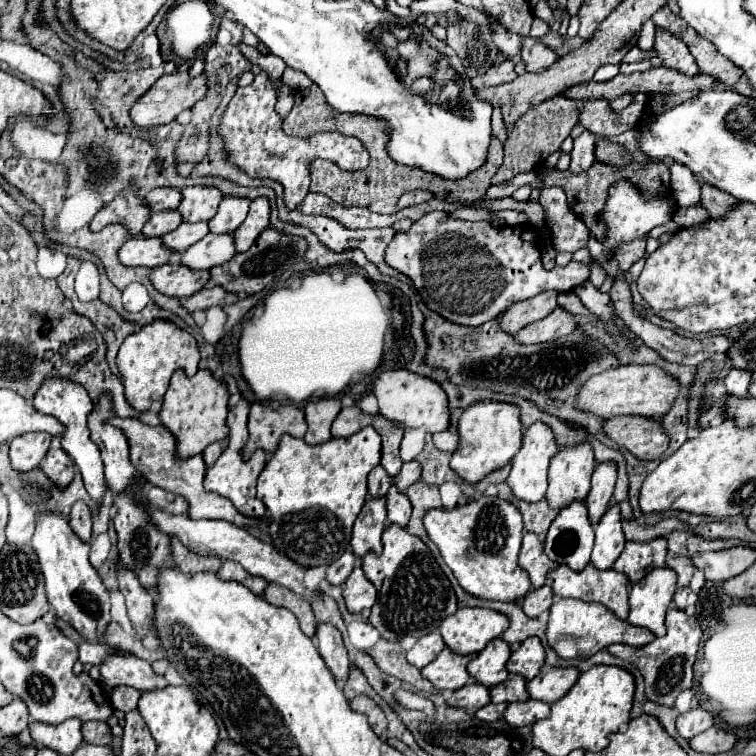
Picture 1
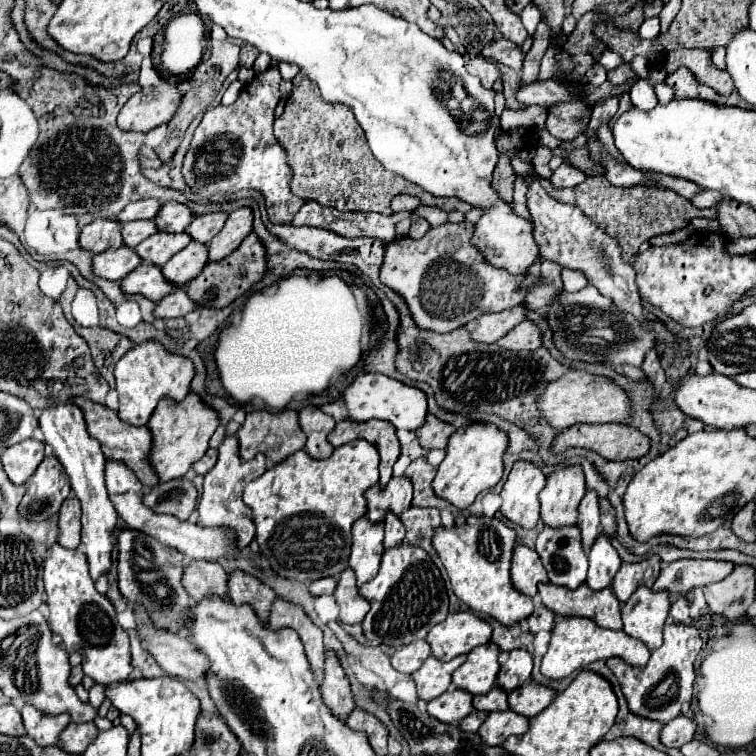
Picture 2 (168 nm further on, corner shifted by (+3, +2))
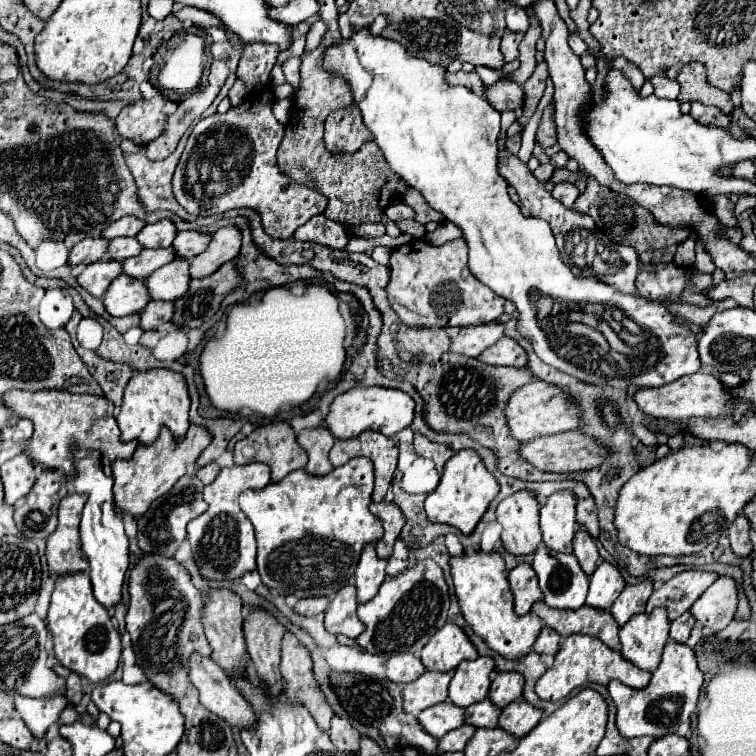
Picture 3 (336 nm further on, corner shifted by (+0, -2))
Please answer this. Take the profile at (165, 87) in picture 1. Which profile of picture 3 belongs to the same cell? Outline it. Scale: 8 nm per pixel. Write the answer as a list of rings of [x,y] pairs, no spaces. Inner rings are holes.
[[[157,95],[153,99],[139,99],[123,107],[117,115],[115,127],[121,137],[131,139],[135,145],[147,145],[157,139],[165,129],[165,113],[163,113],[165,97]]]

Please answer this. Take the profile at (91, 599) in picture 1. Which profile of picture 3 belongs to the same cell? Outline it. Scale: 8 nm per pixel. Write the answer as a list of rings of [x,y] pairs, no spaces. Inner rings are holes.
[[[71,573],[55,579],[55,591],[47,613],[47,627],[53,633],[55,659],[63,667],[91,679],[93,683],[103,681],[115,673],[121,657],[121,637],[113,627],[107,609],[95,601],[87,573]]]

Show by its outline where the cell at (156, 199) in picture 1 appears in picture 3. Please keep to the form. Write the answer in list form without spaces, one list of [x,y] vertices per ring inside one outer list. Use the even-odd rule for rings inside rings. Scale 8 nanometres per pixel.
[[[123,217],[123,219],[111,223],[101,235],[103,235],[103,239],[135,237],[141,229],[143,229],[143,221],[135,221],[135,217]]]

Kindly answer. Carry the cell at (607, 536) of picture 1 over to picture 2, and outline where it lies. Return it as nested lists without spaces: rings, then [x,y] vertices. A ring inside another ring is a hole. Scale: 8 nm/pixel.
[[[608,535],[596,537],[596,541],[592,543],[592,549],[588,553],[588,559],[590,559],[590,569],[588,569],[586,583],[590,585],[590,589],[598,591],[598,589],[608,587],[622,563],[622,559],[620,559],[618,551],[614,549]]]

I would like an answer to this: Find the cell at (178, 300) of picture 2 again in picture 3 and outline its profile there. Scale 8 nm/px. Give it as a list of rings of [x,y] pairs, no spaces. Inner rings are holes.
[[[149,301],[143,311],[139,313],[139,327],[143,331],[155,329],[171,319],[171,313],[175,313],[173,303],[169,301]]]

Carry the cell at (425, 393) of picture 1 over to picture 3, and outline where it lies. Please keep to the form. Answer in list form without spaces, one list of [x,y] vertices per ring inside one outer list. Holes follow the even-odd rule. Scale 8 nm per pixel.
[[[355,387],[335,397],[325,417],[325,427],[331,431],[335,439],[343,439],[343,441],[353,439],[367,429],[391,437],[397,431],[409,427],[409,423],[413,421],[413,409],[415,409],[415,401],[403,391],[383,389],[383,387]]]

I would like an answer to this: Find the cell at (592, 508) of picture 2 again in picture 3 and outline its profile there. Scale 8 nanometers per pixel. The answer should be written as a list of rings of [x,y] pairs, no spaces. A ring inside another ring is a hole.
[[[579,529],[573,539],[573,555],[577,557],[585,575],[591,575],[599,565],[599,553],[597,553],[595,539],[591,539],[589,533],[583,533],[583,529]]]

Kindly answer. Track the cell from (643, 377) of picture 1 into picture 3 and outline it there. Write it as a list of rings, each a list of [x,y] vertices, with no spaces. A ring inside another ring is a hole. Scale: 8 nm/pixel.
[[[533,381],[533,383],[527,383],[527,385],[515,389],[511,393],[509,401],[505,403],[503,413],[505,413],[505,419],[507,419],[509,433],[517,441],[531,441],[535,437],[565,433],[565,431],[579,427],[577,407],[569,403],[569,399],[565,397],[565,393],[561,389],[547,385],[543,381]]]

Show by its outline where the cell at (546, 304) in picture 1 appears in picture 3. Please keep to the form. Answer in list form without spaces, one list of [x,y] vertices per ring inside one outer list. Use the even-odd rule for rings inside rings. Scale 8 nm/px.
[[[483,323],[473,327],[463,327],[457,337],[451,339],[449,351],[465,357],[477,357],[483,349],[497,343],[503,335],[503,325],[499,323]]]

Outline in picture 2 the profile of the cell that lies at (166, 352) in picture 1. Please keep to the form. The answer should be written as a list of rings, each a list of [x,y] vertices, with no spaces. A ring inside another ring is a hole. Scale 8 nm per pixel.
[[[144,341],[120,357],[114,369],[114,377],[120,395],[118,417],[130,425],[146,425],[164,395],[176,401],[182,401],[188,395],[190,381],[194,377],[194,363],[188,357],[174,355],[160,341]]]

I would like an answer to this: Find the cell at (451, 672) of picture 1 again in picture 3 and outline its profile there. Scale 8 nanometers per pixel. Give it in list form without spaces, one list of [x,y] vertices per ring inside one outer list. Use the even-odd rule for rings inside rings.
[[[425,671],[417,681],[403,687],[403,711],[417,715],[423,709],[443,703],[447,699],[447,687],[453,677],[453,671],[449,673],[433,673]]]

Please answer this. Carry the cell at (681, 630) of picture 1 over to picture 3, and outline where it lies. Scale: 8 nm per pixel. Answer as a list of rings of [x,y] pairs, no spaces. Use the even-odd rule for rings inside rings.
[[[669,641],[659,669],[651,675],[651,683],[647,689],[627,689],[625,685],[619,685],[619,681],[611,681],[609,695],[617,707],[615,723],[623,737],[665,737],[669,733],[675,733],[681,723],[687,723],[689,717],[695,711],[699,693],[703,685],[703,673],[697,667],[695,653],[681,643]]]

